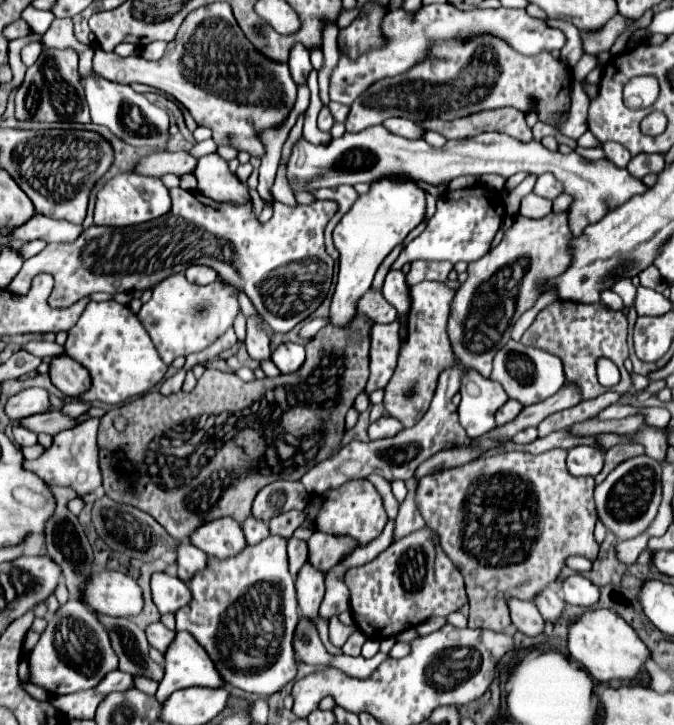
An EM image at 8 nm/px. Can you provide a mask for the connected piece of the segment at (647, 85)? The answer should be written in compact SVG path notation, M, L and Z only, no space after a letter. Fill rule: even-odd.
M640 76L624 86L624 104L630 110L648 108L658 98L658 80L654 76Z

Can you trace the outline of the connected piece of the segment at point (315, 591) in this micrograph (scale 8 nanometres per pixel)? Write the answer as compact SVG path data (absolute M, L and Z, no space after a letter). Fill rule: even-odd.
M304 564L296 578L298 604L302 610L302 618L318 618L318 606L324 598L324 578L322 572Z

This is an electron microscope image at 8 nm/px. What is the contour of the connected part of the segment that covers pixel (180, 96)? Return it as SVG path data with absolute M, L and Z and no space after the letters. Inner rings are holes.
M226 2L208 4L190 12L176 38L166 46L162 60L150 62L142 56L122 58L116 52L98 48L94 54L94 72L110 82L140 82L174 96L200 126L212 128L216 144L230 144L252 156L264 154L258 132L280 124L296 100L296 84L288 64L276 64L254 50Z

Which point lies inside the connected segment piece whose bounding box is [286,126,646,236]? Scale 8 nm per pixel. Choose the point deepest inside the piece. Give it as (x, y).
(598, 187)

